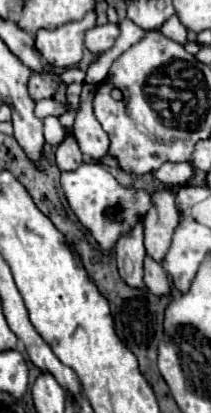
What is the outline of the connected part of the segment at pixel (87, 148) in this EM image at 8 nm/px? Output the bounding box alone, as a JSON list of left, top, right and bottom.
[73,84,109,160]

